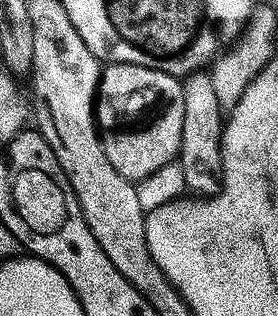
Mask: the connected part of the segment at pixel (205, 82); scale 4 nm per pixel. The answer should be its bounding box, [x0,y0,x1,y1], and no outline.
[177,71,223,197]

